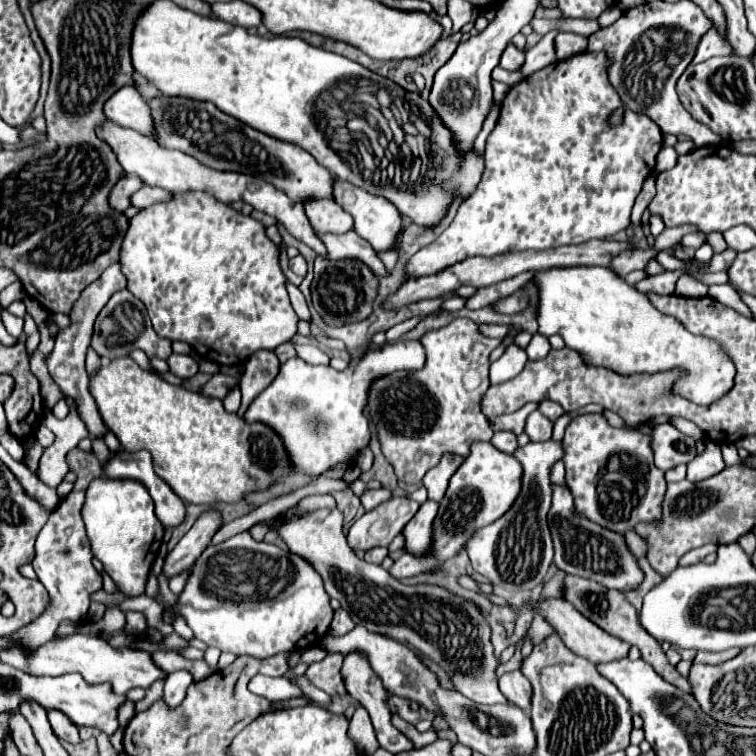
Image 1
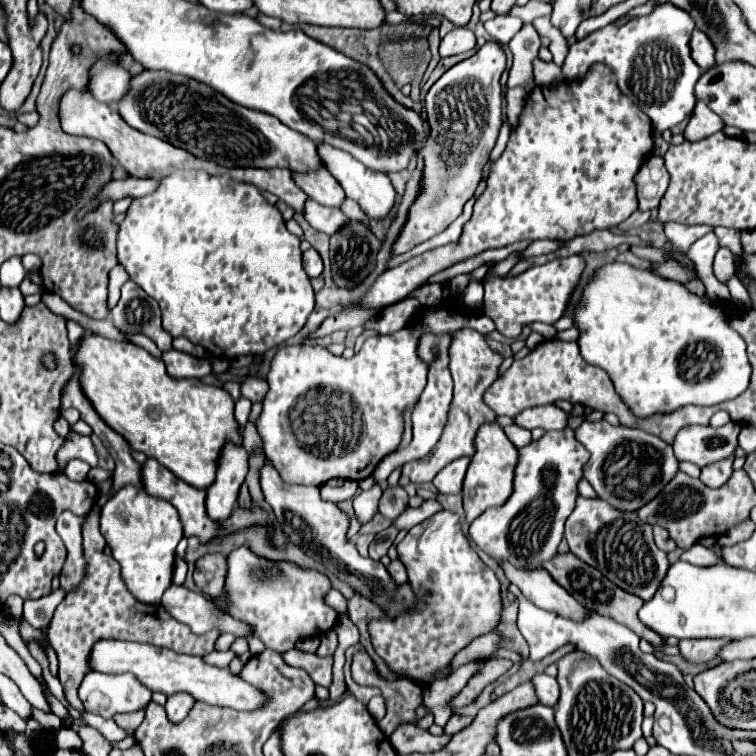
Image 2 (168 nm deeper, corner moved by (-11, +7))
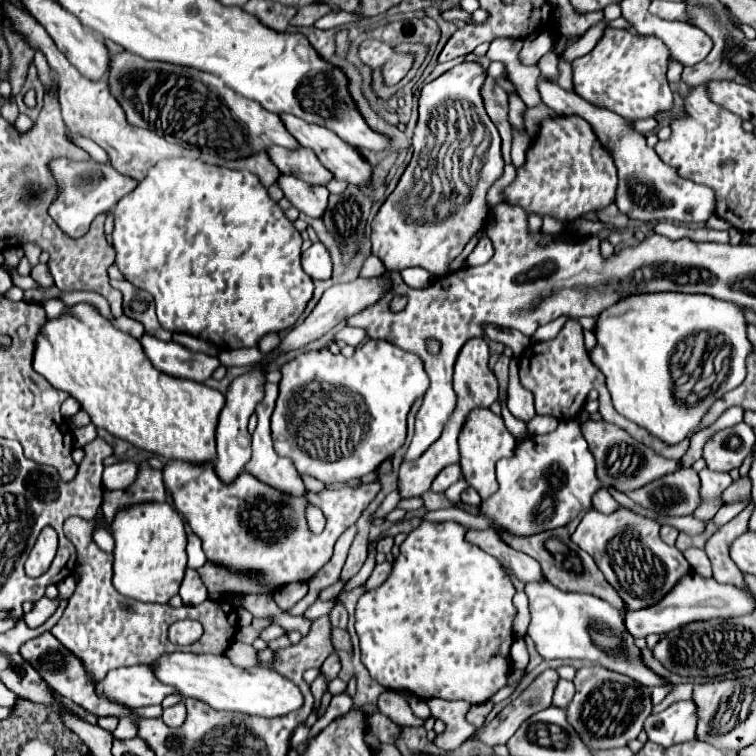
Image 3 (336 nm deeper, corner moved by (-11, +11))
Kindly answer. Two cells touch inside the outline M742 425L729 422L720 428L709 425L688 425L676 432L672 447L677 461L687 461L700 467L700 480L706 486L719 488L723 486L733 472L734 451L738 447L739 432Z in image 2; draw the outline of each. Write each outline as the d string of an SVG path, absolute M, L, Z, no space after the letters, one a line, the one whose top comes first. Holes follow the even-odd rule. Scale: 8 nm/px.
M729 422L720 428L688 425L676 432L672 447L677 461L702 467L734 455L742 425Z
M734 455L700 467L699 478L701 482L711 488L723 486L729 480L730 476L732 476L733 460L735 460Z

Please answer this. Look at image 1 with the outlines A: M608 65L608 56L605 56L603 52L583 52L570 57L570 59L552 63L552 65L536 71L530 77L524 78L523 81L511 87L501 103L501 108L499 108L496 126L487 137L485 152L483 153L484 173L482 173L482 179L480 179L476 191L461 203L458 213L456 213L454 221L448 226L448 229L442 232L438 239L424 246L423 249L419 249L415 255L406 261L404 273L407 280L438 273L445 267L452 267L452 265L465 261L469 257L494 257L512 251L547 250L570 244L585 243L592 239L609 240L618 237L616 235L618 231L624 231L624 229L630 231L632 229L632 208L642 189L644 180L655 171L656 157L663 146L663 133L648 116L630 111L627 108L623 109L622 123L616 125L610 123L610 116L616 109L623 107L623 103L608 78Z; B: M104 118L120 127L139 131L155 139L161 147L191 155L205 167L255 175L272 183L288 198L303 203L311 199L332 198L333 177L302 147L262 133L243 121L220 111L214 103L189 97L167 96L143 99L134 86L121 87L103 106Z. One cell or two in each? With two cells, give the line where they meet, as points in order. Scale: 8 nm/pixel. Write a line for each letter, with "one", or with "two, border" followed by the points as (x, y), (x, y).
A: one
B: two, border (145, 99), (144, 101), (150, 112), (155, 138)

